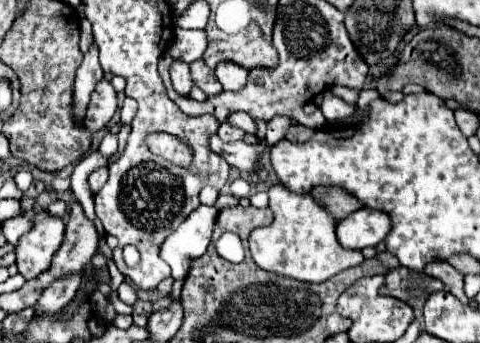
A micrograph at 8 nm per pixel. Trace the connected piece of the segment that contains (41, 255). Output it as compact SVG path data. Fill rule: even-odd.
M41 209L31 219L33 229L25 233L17 245L17 267L25 279L33 279L45 269L49 269L53 255L63 243L63 219L51 215L47 209Z

